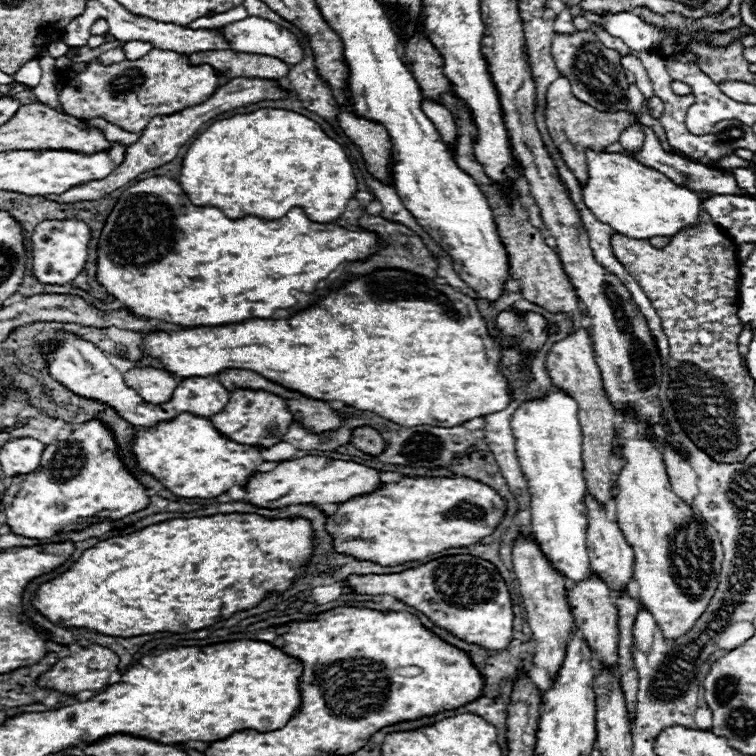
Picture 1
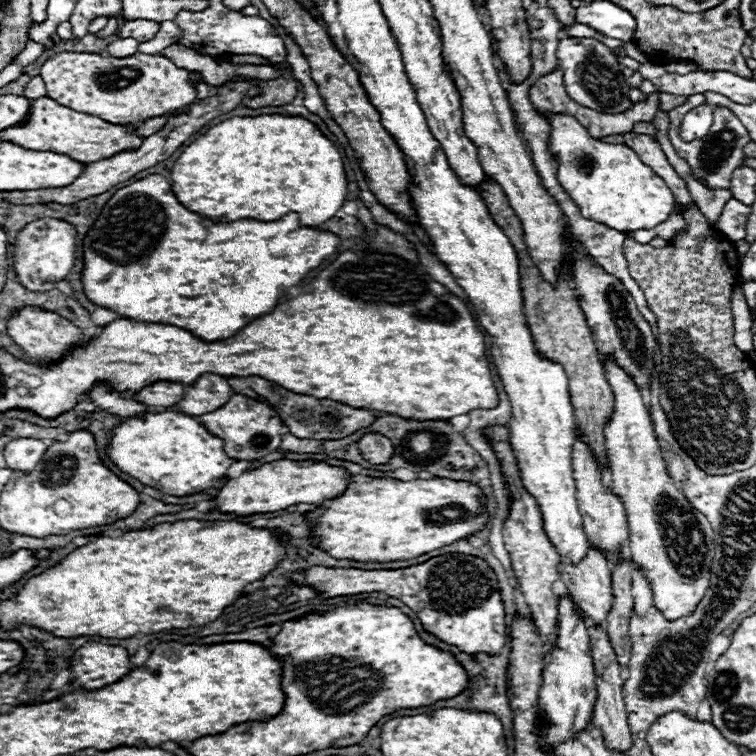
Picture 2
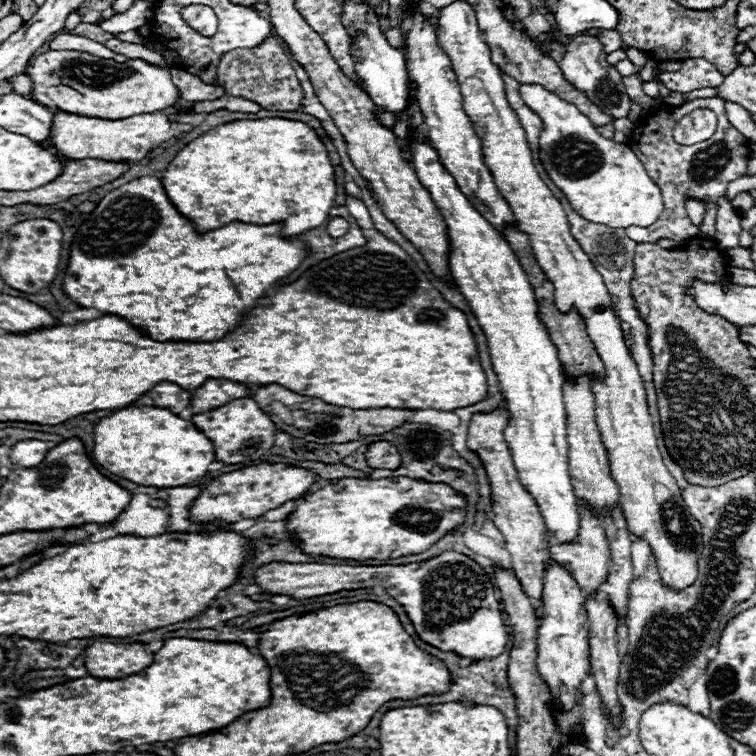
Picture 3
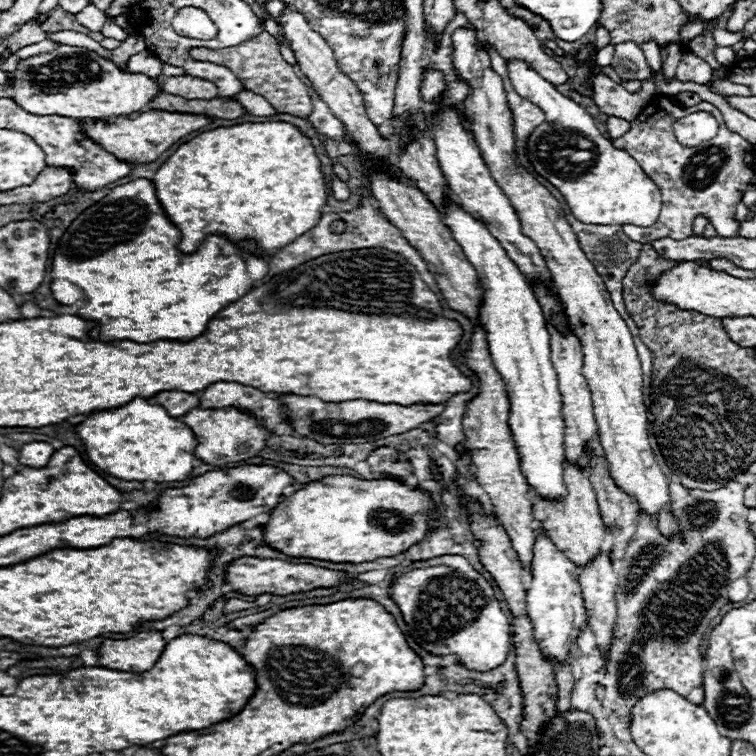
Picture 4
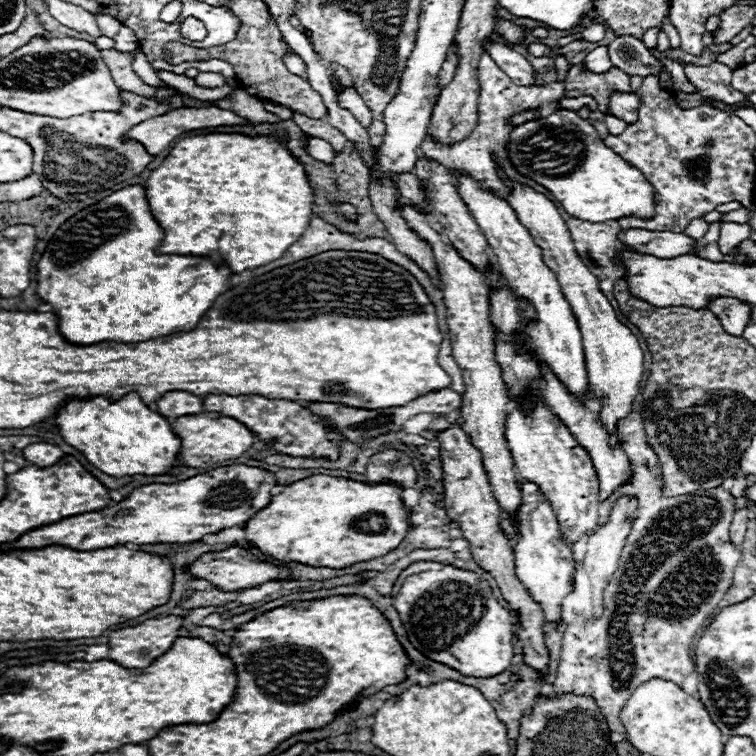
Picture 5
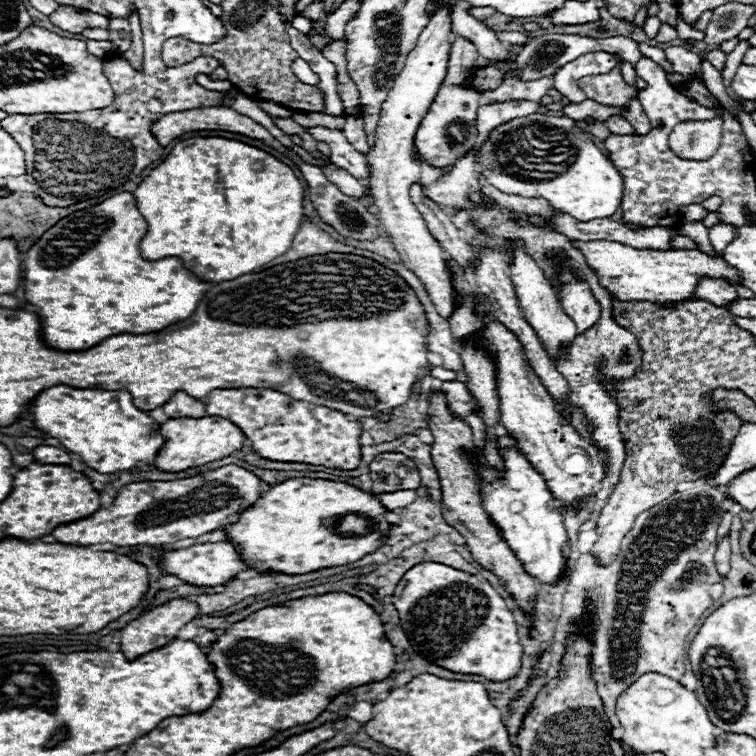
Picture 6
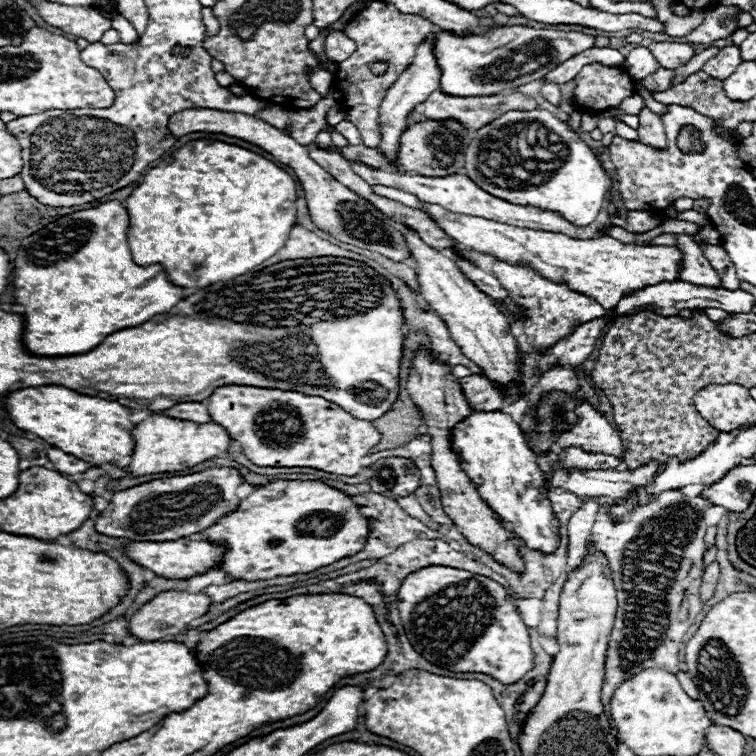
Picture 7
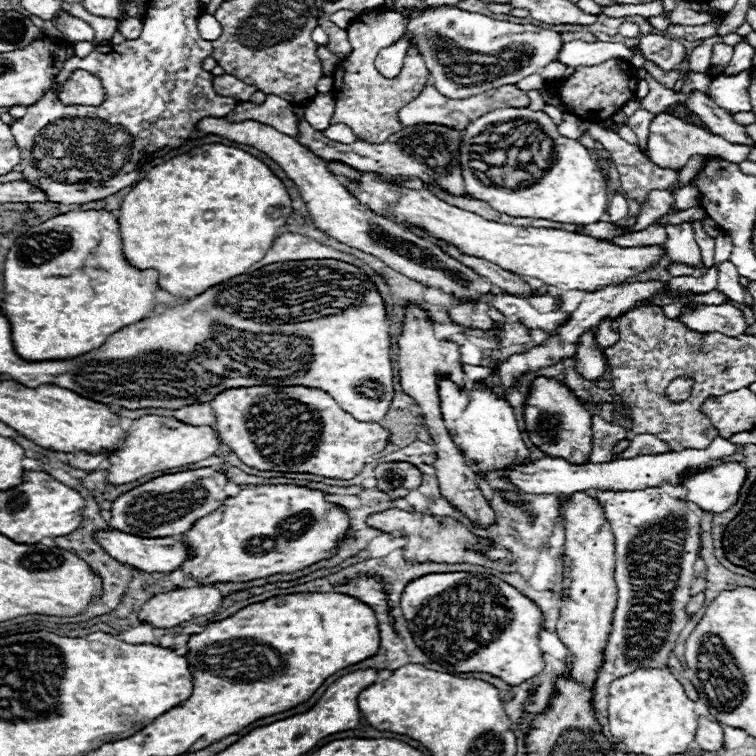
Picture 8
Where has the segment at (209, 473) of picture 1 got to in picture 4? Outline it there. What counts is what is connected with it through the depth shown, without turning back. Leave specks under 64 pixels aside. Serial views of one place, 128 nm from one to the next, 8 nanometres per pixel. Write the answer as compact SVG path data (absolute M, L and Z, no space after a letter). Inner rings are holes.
M134 398L116 410L98 410L76 426L84 440L88 458L104 472L120 480L138 482L182 482L194 470L194 448L198 444L194 432L180 420L168 416L158 404Z

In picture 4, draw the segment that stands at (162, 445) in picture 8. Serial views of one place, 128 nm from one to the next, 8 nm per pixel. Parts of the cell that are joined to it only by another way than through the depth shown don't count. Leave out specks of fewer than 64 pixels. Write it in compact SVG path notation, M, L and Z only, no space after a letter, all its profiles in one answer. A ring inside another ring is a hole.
M228 406L224 410L196 408L188 414L184 414L180 420L194 432L194 436L198 440L194 454L206 464L224 466L224 464L240 462L240 460L256 456L266 446L268 430L258 420L254 420L254 414L244 414L242 410L238 410L234 406Z

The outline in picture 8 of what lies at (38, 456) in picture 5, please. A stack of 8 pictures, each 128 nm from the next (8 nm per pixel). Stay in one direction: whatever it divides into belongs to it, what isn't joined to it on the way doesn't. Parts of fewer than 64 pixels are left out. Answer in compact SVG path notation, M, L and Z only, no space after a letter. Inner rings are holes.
M74 452L74 454L66 454L66 462L72 466L72 468L78 468L78 470L86 470L86 472L92 472L98 468L98 464L108 456L108 452L102 452L98 456L90 456L86 452Z

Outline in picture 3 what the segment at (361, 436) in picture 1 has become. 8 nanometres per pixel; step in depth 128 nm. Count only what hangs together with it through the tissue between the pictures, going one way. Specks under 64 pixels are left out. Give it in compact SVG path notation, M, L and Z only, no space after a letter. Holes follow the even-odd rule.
M386 440L372 442L366 448L366 462L370 468L396 470L400 466L400 452L392 444L388 444Z

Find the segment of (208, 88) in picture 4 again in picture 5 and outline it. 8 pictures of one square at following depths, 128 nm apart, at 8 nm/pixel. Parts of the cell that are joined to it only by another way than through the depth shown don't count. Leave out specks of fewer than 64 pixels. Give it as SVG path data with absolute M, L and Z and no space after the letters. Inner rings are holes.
M140 48L136 50L134 72L136 72L146 84L150 84L150 86L166 86L166 82L162 82L162 80L156 76L156 72L150 68L150 64L148 64L148 60L146 60L146 56L144 56L144 52L142 52ZM200 72L200 74L194 78L194 82L196 82L198 86L204 86L204 88L220 88L220 86L224 84L224 78L222 78L220 74L204 74L204 72Z

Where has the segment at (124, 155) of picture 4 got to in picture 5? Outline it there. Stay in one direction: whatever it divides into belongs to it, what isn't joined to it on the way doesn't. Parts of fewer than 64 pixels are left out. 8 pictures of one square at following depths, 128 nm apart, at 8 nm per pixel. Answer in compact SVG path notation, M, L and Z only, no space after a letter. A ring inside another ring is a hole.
M178 108L170 110L162 116L144 120L142 124L136 124L130 132L126 132L124 140L136 140L144 142L144 148L148 154L156 156L164 148L170 146L170 142L180 136L182 132L198 130L198 128L210 128L210 126L236 126L244 124L248 120L236 116L230 110L220 108Z

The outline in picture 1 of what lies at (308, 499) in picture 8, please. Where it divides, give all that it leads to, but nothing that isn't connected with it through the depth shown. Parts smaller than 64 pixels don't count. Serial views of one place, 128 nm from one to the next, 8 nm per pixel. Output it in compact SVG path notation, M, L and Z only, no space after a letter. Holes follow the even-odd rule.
M406 478L402 482L384 484L380 490L368 496L358 496L348 502L338 504L338 512L328 516L328 532L334 536L336 552L356 556L360 560L376 560L376 564L406 564L412 560L422 560L436 552L448 548L464 548L478 544L490 536L506 516L504 498L490 488L472 478Z

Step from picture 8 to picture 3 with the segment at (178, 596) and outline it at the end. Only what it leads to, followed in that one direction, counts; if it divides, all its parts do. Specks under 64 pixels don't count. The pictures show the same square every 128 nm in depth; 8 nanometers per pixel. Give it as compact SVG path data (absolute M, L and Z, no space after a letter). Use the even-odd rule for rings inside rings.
M94 642L86 648L84 666L98 680L118 680L144 670L152 664L154 654L148 654L144 644L110 644Z

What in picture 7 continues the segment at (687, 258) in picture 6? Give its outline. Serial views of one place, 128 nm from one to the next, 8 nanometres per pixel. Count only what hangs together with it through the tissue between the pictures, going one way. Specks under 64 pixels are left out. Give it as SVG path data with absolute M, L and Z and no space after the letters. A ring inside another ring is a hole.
M426 202L422 204L434 216L436 224L464 248L472 248L482 254L496 256L500 260L506 260L508 264L530 264L544 278L550 278L554 282L564 282L568 284L568 288L592 296L606 310L612 310L624 296L640 288L646 288L648 284L680 280L678 262L682 260L682 252L676 246L622 244L610 236L580 240L580 238L570 238L566 234L518 228L518 226L510 226L510 224L502 224L478 216L454 214L436 204L426 204Z

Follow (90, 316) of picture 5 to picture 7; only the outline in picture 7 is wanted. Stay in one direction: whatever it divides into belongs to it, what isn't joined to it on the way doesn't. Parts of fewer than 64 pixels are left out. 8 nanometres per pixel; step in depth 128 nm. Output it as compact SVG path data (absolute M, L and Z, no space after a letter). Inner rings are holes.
M110 200L98 208L80 210L58 218L40 232L22 240L14 260L14 302L26 308L24 344L38 356L84 354L116 330L140 326L156 314L168 312L184 296L184 288L168 280L162 264L136 266L126 240L130 214L120 200Z

